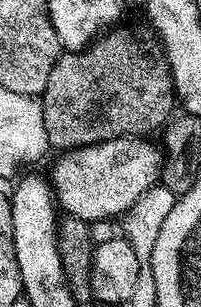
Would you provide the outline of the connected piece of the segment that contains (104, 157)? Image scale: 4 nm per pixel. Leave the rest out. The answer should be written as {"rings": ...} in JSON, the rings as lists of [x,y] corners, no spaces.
{"rings":[[[146,137],[113,139],[59,154],[52,179],[57,206],[61,210],[63,207],[67,216],[84,219],[91,225],[100,219],[113,220],[114,215],[125,216],[131,205],[159,182],[163,154],[150,141]]]}

